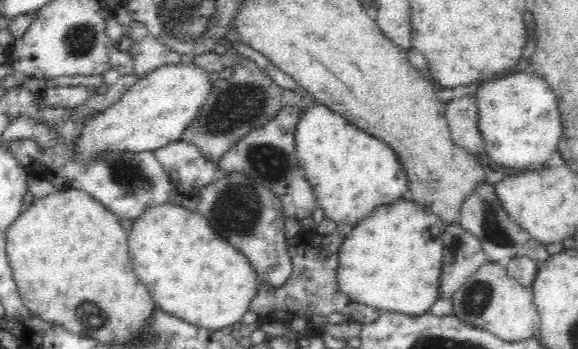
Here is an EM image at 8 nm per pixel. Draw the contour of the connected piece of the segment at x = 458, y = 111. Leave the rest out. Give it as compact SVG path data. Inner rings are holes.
M466 95L458 100L451 99L445 105L444 115L453 142L474 155L483 156L484 140L477 126L477 103L474 97Z

